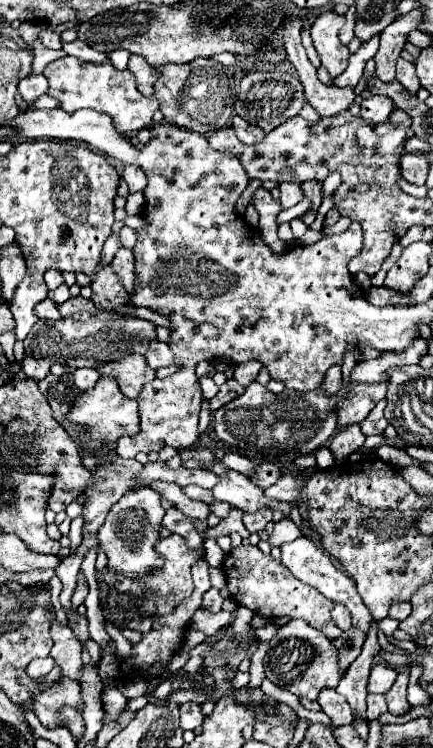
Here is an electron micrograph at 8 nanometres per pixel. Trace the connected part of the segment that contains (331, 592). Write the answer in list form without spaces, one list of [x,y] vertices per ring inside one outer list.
[[[299,537],[299,539],[291,541],[291,543],[285,543],[285,545],[281,547],[281,561],[283,561],[283,565],[285,565],[297,579],[301,579],[303,583],[307,583],[307,585],[319,589],[325,597],[331,597],[333,601],[345,603],[347,609],[351,611],[353,625],[359,627],[359,629],[363,629],[365,633],[369,631],[369,625],[371,625],[373,617],[371,617],[369,609],[365,607],[365,603],[361,601],[361,597],[359,597],[359,593],[357,593],[357,589],[355,589],[355,583],[353,583],[343,571],[339,571],[339,569],[333,565],[329,553],[325,553],[321,547],[317,547],[309,537]]]

